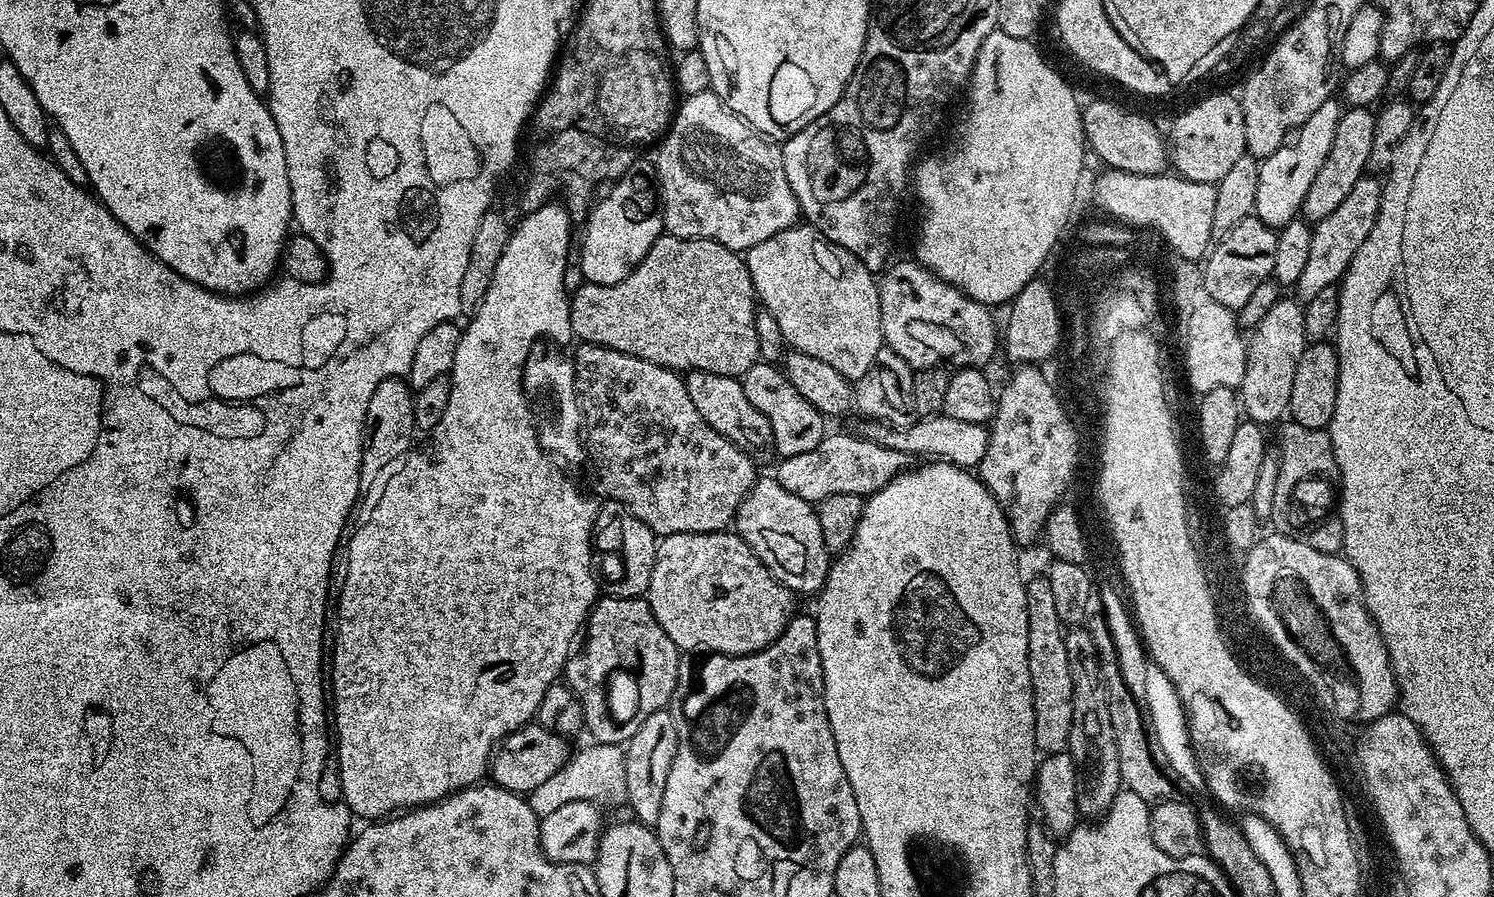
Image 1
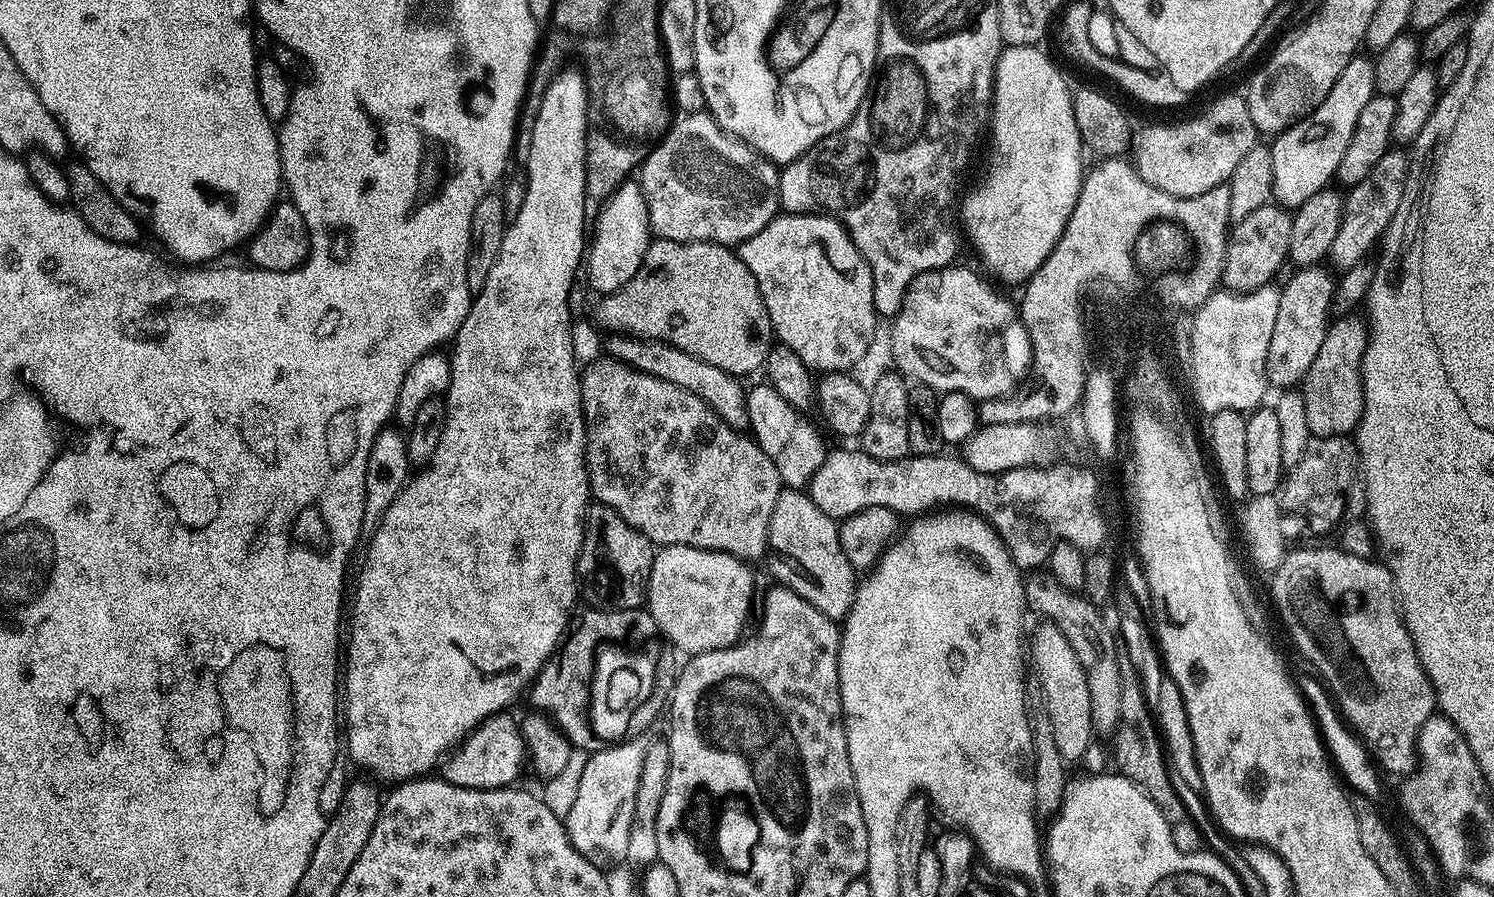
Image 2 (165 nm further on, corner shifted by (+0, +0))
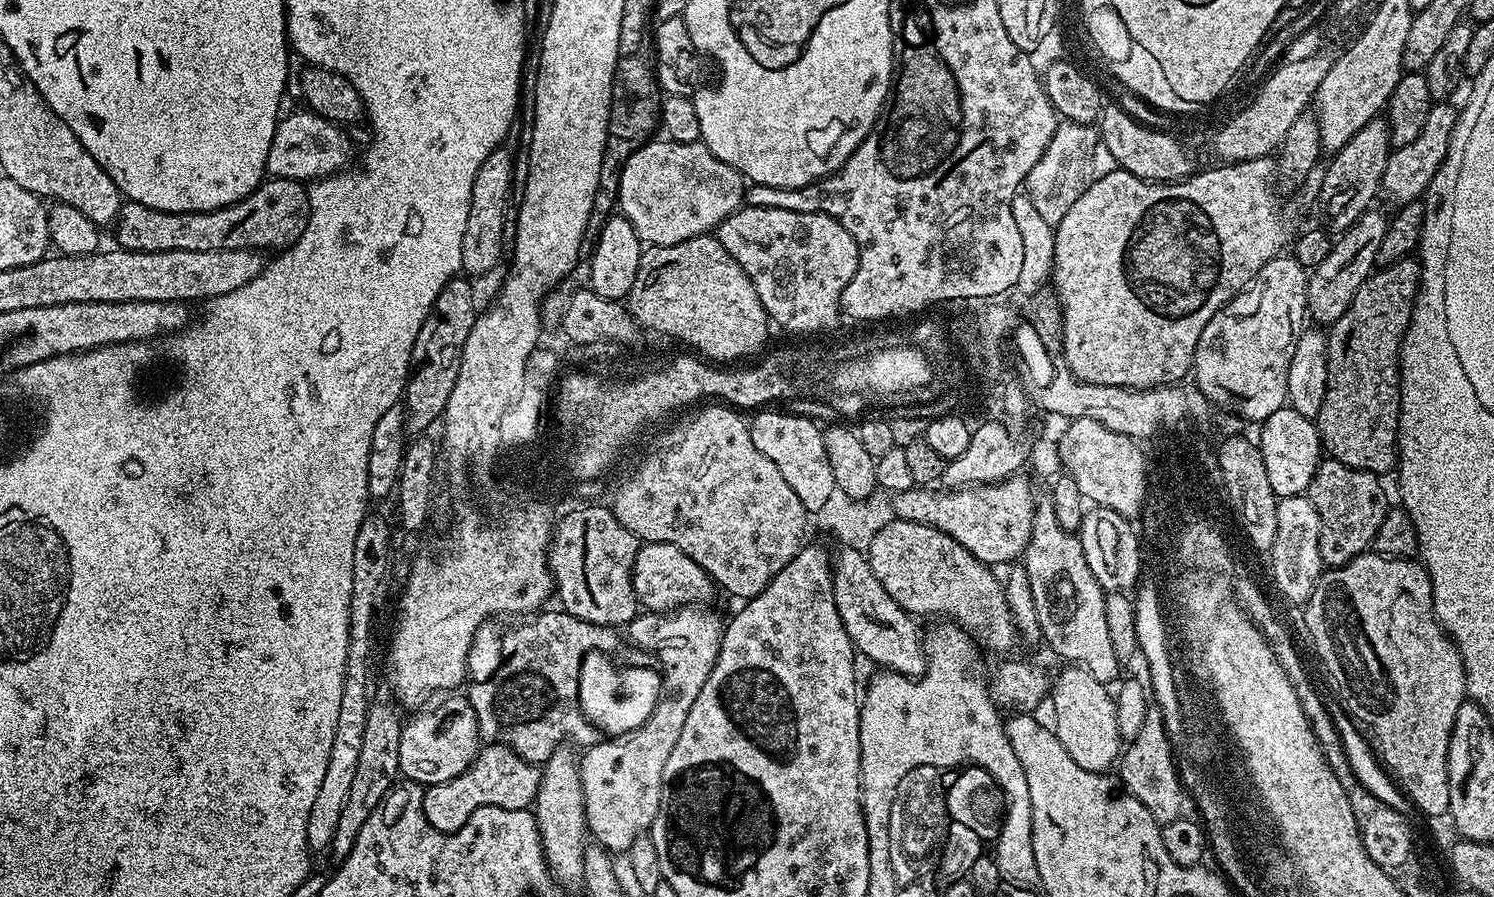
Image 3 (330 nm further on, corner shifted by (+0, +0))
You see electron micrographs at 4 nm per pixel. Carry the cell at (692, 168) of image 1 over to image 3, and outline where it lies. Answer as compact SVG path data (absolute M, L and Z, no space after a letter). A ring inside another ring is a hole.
M667 138L654 139L641 143L626 162L618 197L619 211L634 220L634 230L645 245L670 246L711 233L745 203L744 175L714 158L703 142L679 144Z

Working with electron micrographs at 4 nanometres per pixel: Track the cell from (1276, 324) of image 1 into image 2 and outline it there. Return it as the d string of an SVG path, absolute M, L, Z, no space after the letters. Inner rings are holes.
M1324 266L1297 267L1290 282L1280 288L1278 319L1274 321L1274 334L1270 334L1270 350L1266 354L1266 374L1273 389L1284 390L1303 381L1328 333L1335 298L1336 280Z

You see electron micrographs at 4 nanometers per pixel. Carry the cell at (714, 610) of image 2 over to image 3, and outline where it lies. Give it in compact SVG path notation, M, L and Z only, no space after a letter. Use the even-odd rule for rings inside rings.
M641 543L636 549L636 561L632 571L632 585L636 591L636 599L644 604L649 613L667 614L675 612L678 608L700 606L712 596L714 585L712 579L706 574L694 558L682 554L678 546L669 544Z

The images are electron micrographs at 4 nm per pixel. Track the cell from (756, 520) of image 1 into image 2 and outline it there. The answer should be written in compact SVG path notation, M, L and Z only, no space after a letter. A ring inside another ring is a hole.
M804 490L781 491L778 502L774 506L774 514L770 518L768 527L768 546L774 553L777 552L785 560L784 568L776 572L776 576L783 587L797 592L810 606L822 610L831 620L843 621L844 617L852 609L856 601L856 590L858 587L858 572L852 563L846 558L840 541L840 530L837 521L832 520L818 506L814 506L811 496Z

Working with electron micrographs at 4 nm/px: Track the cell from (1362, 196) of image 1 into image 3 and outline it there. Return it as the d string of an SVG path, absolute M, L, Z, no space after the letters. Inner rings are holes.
M1436 102L1428 112L1426 126L1422 126L1422 131L1418 133L1418 138L1401 148L1392 148L1388 153L1386 168L1380 178L1380 187L1383 195L1388 195L1388 200L1392 206L1409 204L1415 200L1420 200L1424 191L1430 186L1430 178L1438 174L1438 166L1448 153L1448 143L1450 134L1456 125L1458 115L1457 105L1452 102Z

